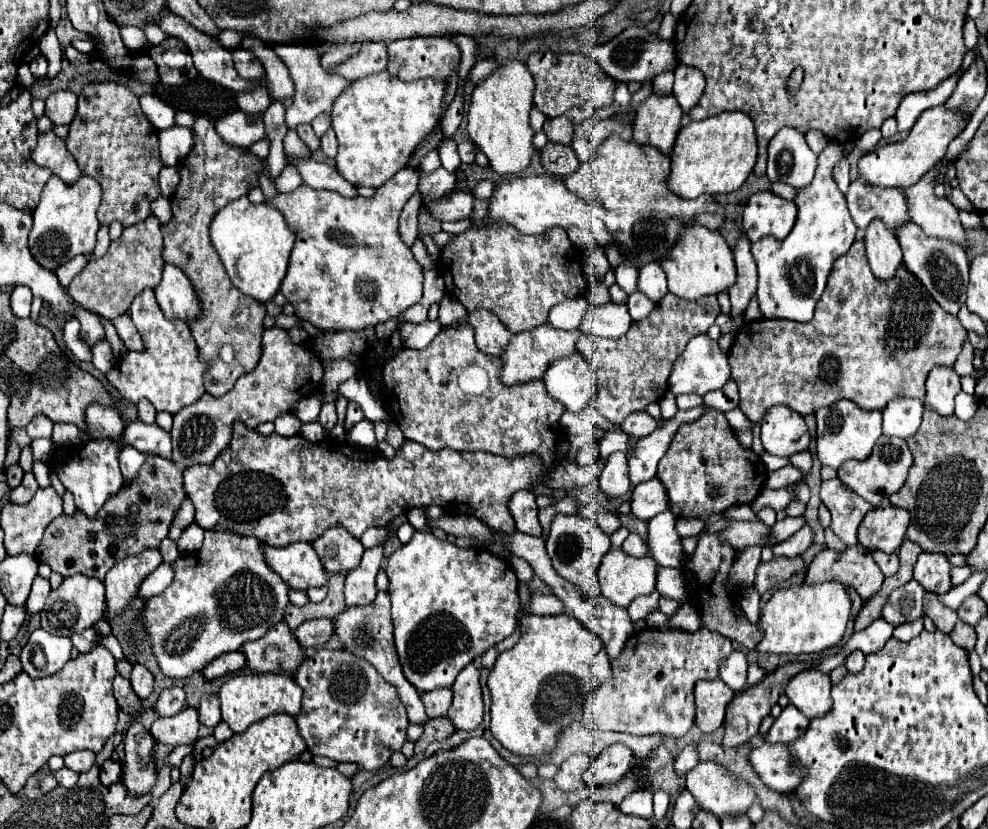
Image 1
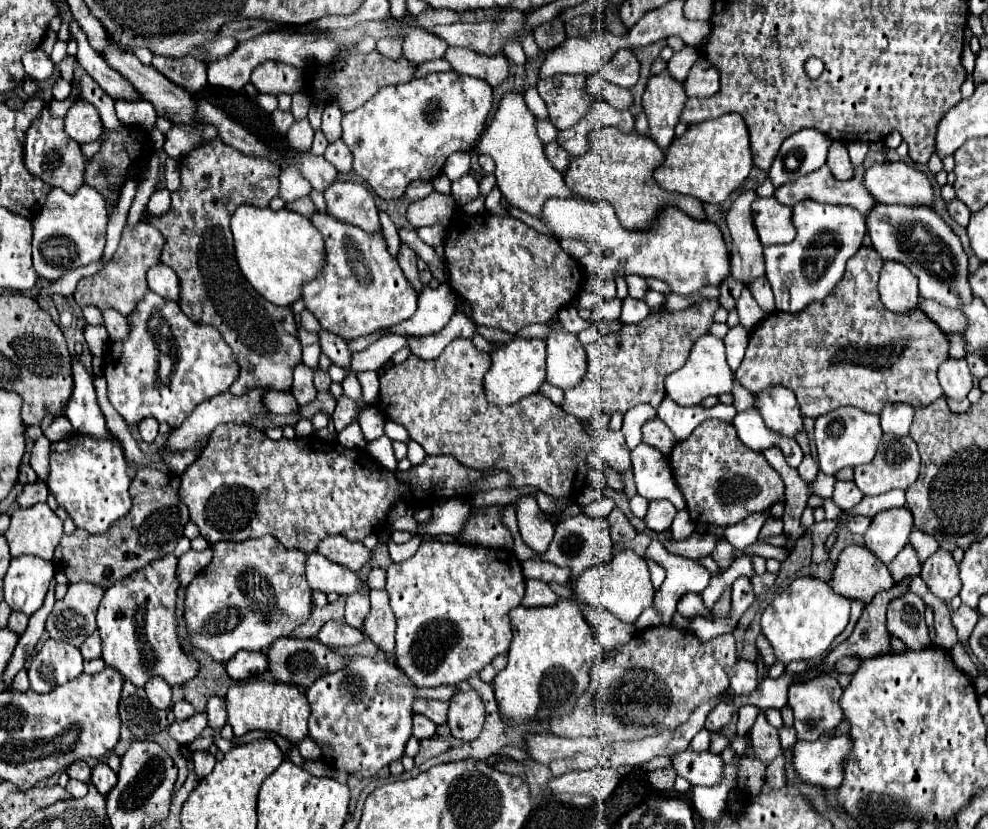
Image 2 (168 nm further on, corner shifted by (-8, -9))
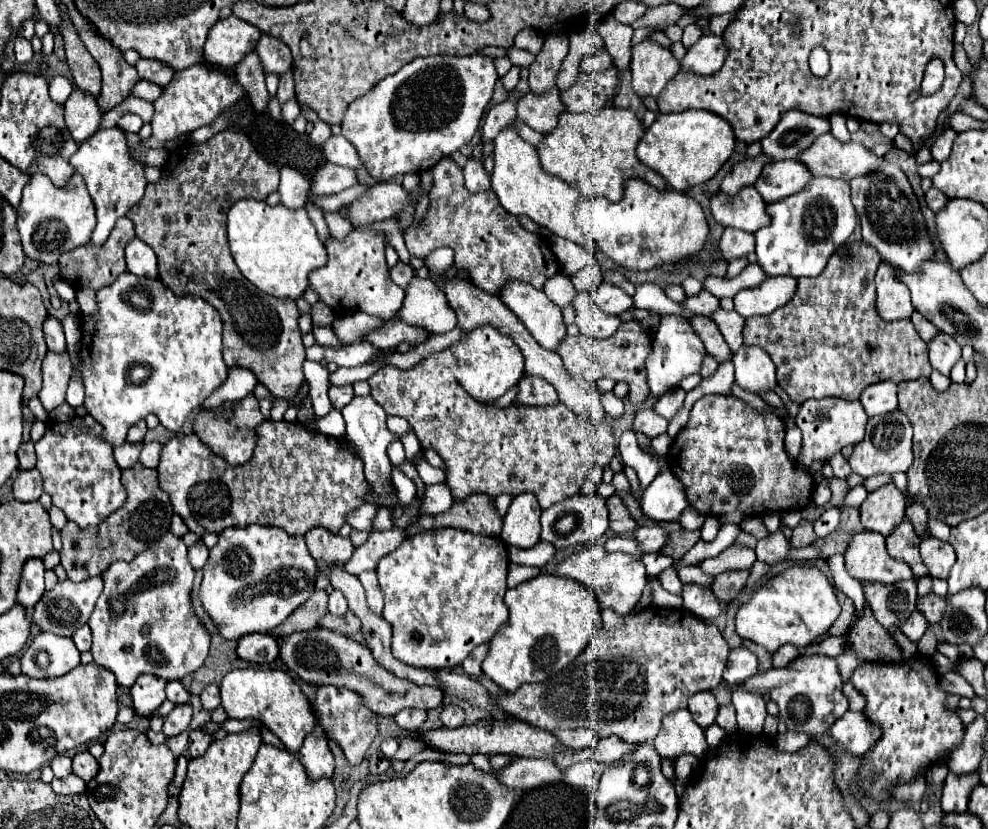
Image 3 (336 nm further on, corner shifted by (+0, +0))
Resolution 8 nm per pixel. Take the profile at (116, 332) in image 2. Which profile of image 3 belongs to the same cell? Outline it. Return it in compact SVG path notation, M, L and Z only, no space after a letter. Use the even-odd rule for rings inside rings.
M79 289L77 303L83 309L83 315L95 315L99 311L99 305L95 301L95 291L91 291L91 289Z

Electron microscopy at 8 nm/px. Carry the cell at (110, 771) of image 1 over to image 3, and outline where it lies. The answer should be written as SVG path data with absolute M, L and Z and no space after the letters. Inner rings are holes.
M81 751L73 757L73 773L89 783L99 773L99 761L89 751Z

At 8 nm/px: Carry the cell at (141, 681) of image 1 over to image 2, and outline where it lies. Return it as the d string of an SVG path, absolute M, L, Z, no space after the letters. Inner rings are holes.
M151 678L145 684L145 692L155 708L167 710L171 706L171 686L163 678Z

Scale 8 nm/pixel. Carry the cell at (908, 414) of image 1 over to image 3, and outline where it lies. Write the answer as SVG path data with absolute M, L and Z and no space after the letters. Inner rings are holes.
M881 381L879 385L869 385L861 393L859 401L869 417L889 415L897 407L897 385L893 381Z

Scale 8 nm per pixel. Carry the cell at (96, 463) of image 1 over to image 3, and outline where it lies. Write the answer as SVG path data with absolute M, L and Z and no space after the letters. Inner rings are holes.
M75 415L65 423L49 421L45 435L35 443L35 453L45 493L49 493L53 505L79 527L103 523L125 503L121 469L115 463L113 447L103 439L103 425L93 417Z

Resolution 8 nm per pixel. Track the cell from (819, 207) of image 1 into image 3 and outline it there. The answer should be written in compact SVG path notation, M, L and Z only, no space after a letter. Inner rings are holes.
M815 177L797 197L769 203L769 213L771 225L755 233L757 263L767 277L817 277L825 269L829 255L851 237L857 225L857 213L849 199L849 185L831 177Z

